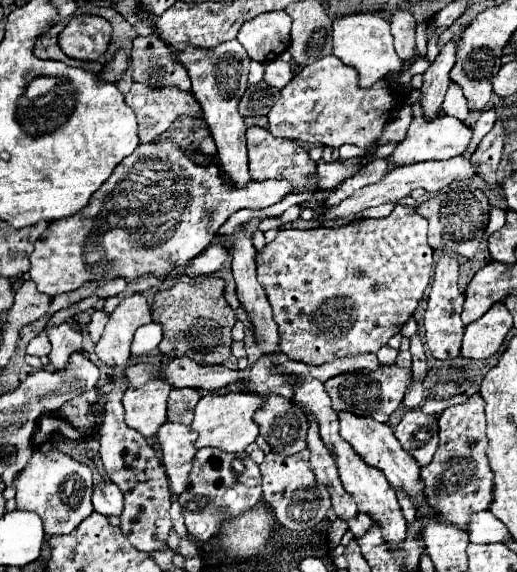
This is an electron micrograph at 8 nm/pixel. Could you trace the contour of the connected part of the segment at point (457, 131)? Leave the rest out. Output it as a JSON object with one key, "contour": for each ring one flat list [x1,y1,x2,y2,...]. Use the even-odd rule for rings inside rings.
{"contour":[[412,104,412,112,414,112,414,120,410,124,406,140,400,142,394,148,394,152,388,156,392,168,416,164,424,160,450,160,454,156,460,156,468,148,472,140,472,130,464,126,460,120,456,120,454,116,442,116,436,118,434,122,422,122,422,118,418,118,418,104]]}

